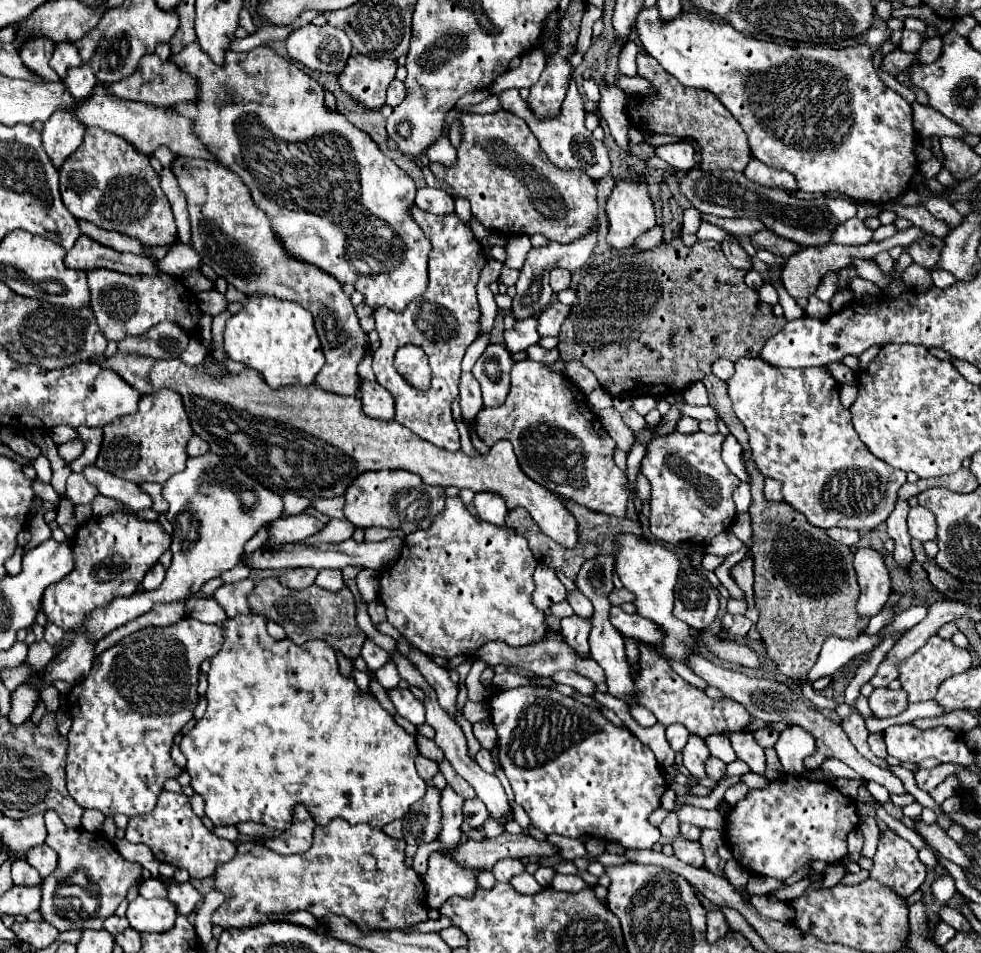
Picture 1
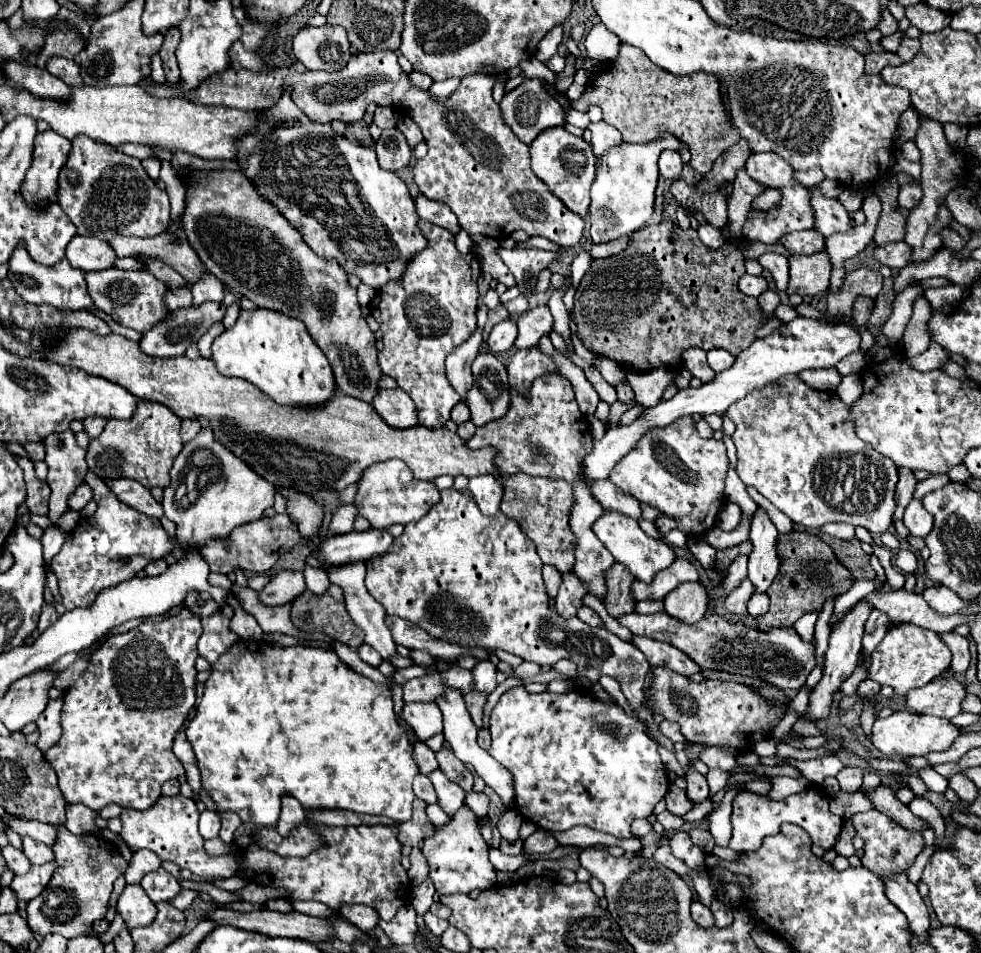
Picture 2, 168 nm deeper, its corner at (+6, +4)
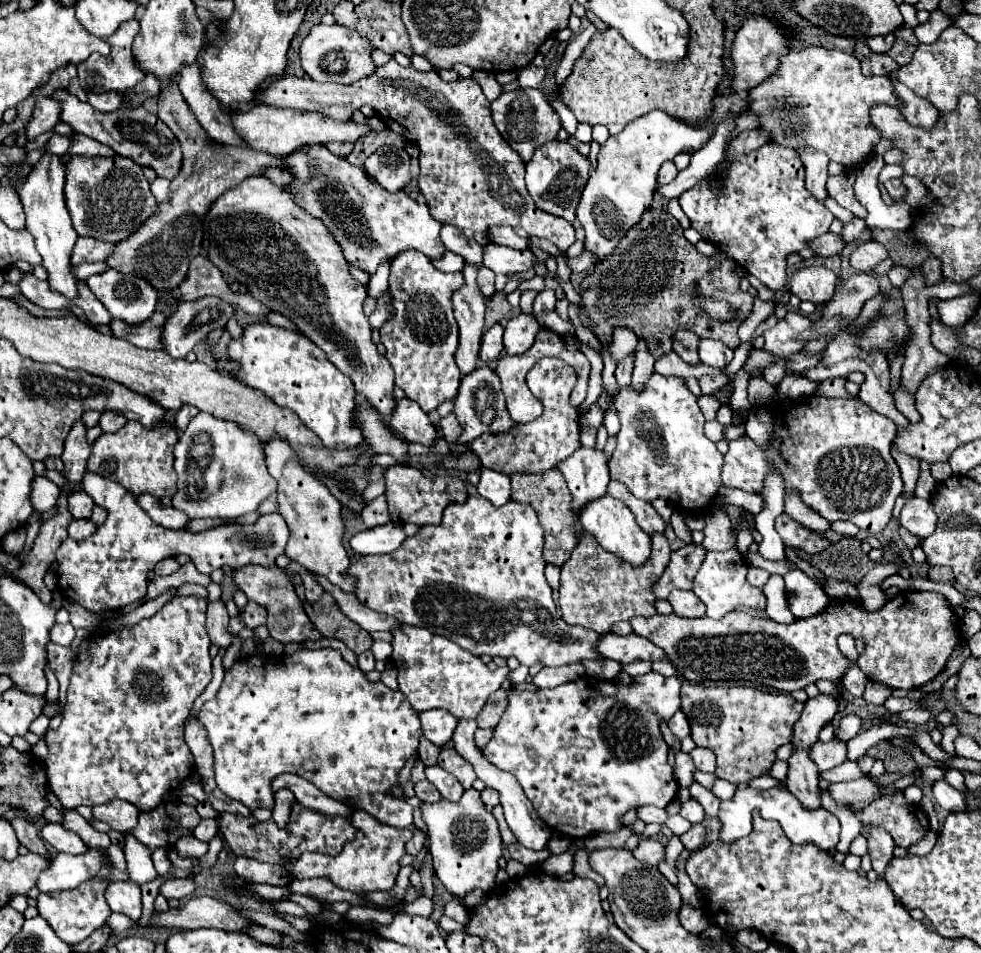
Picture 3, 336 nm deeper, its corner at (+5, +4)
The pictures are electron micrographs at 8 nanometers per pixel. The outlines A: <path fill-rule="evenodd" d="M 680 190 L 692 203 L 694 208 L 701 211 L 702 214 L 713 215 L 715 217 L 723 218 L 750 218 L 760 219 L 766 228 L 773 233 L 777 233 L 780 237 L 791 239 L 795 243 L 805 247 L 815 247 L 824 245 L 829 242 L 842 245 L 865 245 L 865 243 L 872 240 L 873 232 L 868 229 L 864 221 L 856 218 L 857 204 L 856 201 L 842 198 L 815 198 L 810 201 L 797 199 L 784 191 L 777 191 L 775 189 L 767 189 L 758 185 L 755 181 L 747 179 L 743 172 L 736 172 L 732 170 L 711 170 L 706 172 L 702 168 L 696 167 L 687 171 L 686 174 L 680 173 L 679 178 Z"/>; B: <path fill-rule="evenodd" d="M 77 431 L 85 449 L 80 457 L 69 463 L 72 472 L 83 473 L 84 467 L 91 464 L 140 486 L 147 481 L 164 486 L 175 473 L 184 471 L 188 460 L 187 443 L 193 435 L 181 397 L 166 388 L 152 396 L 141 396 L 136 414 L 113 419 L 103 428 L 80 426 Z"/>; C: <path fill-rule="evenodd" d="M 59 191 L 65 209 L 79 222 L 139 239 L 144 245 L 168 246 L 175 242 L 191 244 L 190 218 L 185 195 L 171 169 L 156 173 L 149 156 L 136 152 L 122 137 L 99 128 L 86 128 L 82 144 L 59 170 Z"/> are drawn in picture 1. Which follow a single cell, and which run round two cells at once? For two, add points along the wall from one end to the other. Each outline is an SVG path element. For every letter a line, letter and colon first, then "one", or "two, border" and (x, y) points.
A: two, border (855, 217), (848, 217), (841, 221), (831, 231), (831, 241)
B: two, border (103, 428), (102, 439), (94, 464)
C: two, border (159, 173), (160, 187), (169, 202), (176, 225), (177, 241)

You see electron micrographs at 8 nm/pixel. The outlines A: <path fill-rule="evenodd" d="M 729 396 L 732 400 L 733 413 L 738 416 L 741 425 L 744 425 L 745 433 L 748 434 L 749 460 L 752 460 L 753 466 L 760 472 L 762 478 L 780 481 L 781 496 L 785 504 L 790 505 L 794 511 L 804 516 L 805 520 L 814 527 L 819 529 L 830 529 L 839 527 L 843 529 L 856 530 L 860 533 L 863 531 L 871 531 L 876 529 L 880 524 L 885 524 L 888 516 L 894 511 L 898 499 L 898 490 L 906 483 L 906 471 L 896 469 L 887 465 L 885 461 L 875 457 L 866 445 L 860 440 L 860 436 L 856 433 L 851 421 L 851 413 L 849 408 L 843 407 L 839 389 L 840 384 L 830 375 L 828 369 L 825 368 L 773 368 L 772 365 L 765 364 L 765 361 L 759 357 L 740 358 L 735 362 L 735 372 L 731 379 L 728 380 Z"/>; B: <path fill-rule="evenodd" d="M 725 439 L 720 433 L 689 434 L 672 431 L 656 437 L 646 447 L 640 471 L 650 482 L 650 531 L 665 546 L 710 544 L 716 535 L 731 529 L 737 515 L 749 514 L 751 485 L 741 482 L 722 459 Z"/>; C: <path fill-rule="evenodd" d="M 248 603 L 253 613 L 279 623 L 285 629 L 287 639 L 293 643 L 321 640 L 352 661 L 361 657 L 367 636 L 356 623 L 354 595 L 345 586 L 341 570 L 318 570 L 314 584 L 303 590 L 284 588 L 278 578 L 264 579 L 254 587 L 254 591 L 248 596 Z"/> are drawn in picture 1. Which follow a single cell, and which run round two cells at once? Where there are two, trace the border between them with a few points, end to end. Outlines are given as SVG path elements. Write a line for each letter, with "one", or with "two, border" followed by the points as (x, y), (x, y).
A: one
B: two, border (740, 481), (732, 493), (732, 500), (737, 514)
C: two, border (314, 584), (331, 591), (345, 586)

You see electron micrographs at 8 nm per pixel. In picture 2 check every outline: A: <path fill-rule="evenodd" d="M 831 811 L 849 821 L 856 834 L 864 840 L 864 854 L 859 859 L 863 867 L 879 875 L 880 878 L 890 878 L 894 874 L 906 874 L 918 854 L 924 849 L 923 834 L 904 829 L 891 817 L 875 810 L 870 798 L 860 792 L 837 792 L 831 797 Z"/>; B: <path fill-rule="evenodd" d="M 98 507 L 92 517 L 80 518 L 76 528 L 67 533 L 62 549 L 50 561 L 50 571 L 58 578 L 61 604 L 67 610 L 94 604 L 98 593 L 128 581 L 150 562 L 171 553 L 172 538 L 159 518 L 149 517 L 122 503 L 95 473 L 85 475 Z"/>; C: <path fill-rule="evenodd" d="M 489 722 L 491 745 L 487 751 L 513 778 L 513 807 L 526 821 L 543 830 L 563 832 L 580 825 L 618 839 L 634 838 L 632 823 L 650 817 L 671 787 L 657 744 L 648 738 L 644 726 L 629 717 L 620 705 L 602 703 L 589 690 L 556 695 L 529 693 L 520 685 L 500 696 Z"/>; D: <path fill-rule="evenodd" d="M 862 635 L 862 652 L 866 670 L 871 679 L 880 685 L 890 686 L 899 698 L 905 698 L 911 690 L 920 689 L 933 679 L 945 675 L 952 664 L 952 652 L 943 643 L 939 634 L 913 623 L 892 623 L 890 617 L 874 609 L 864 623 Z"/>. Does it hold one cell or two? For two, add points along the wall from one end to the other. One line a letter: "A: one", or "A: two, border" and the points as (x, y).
A: two, border (874, 810), (854, 812), (848, 820)
B: one
C: one
D: two, border (892, 623), (870, 654), (870, 672)

